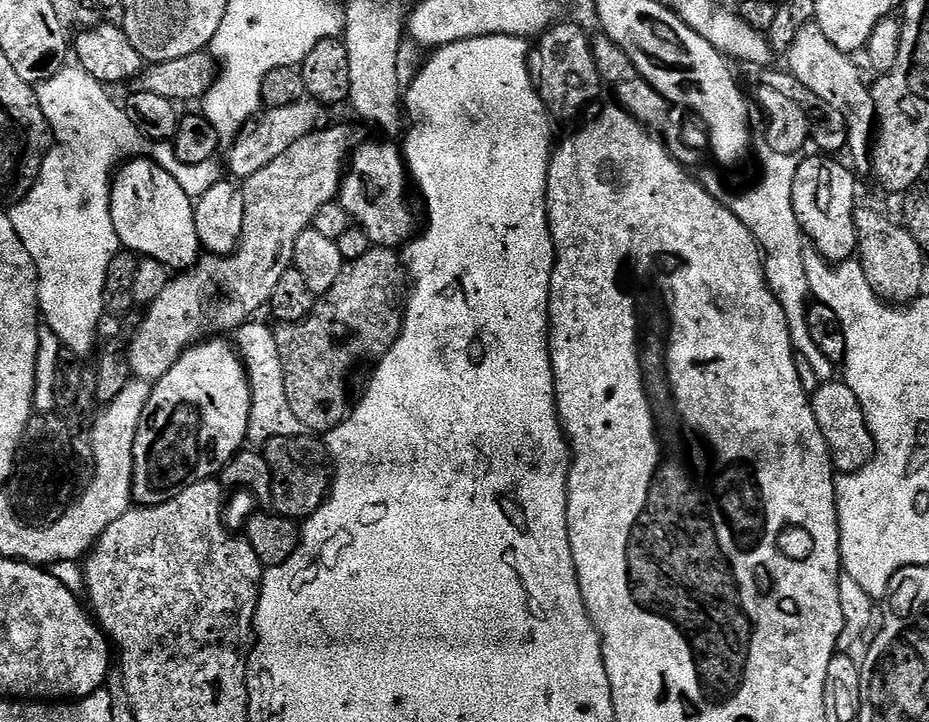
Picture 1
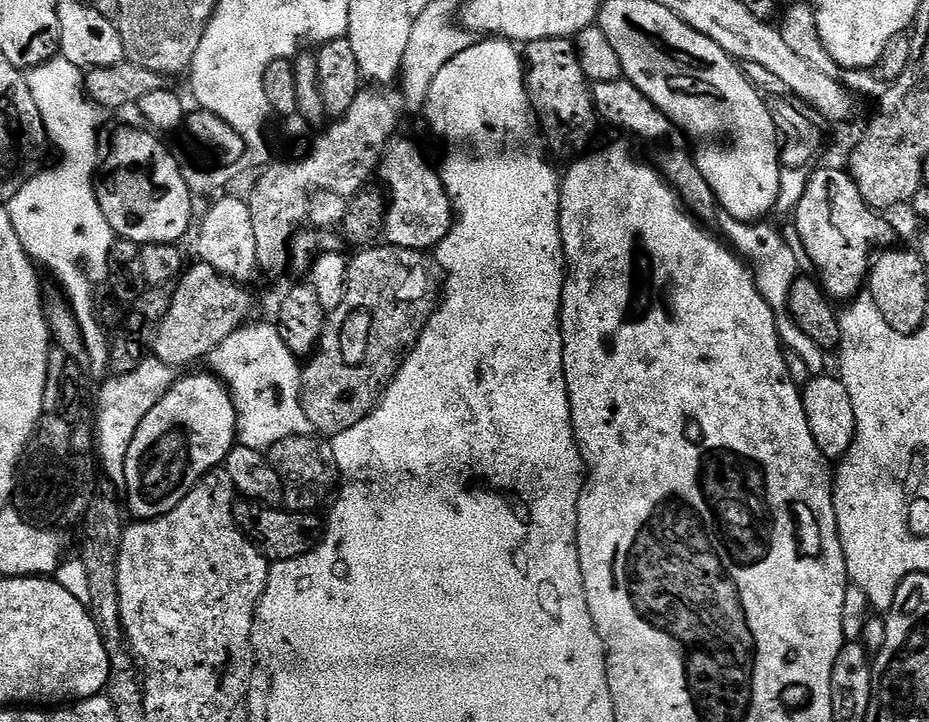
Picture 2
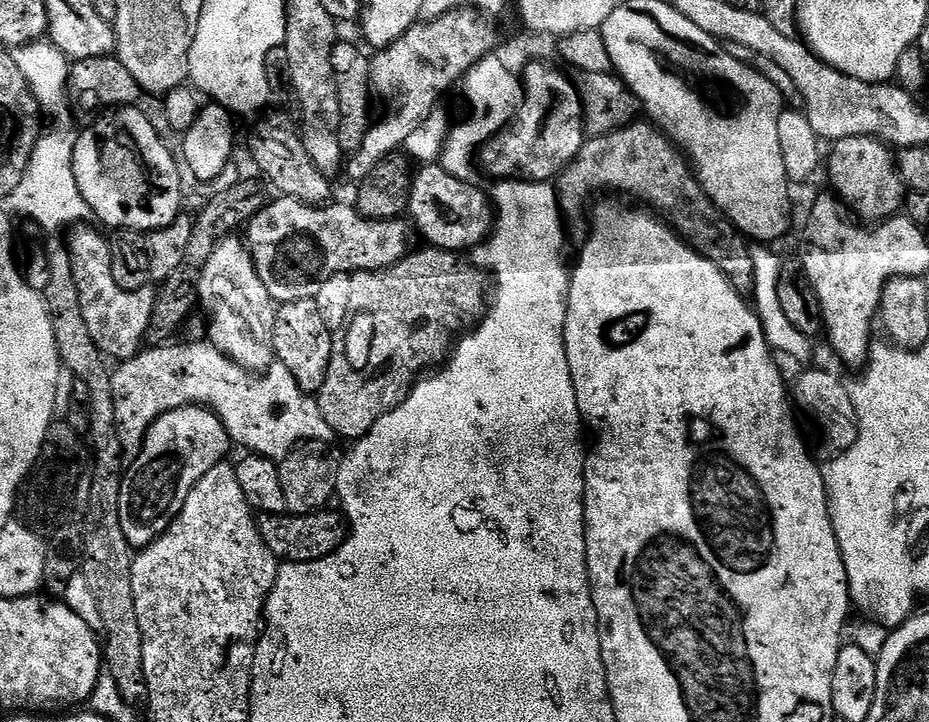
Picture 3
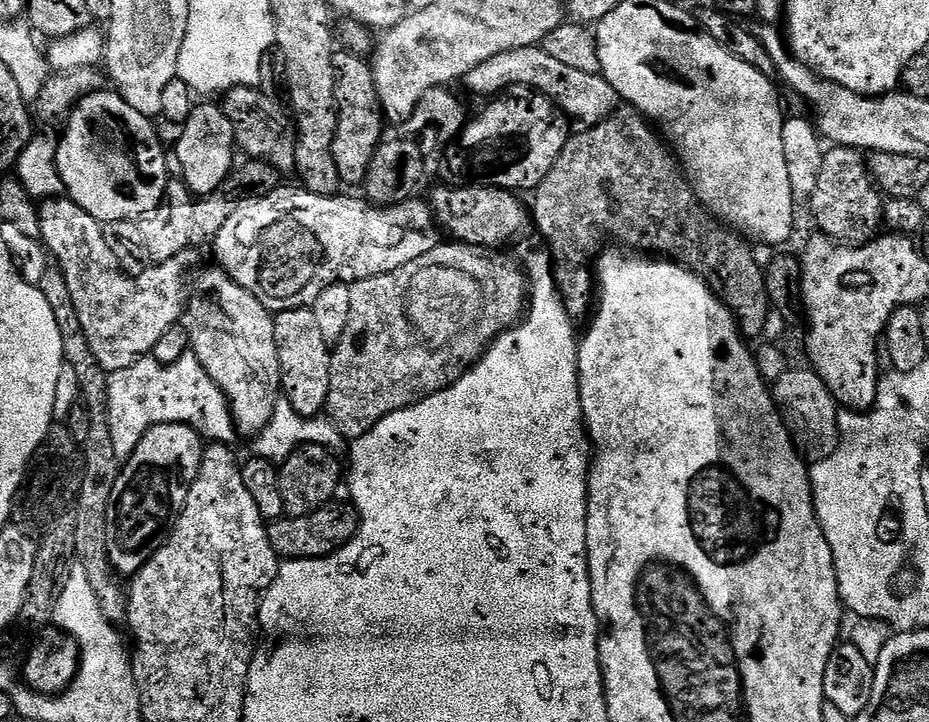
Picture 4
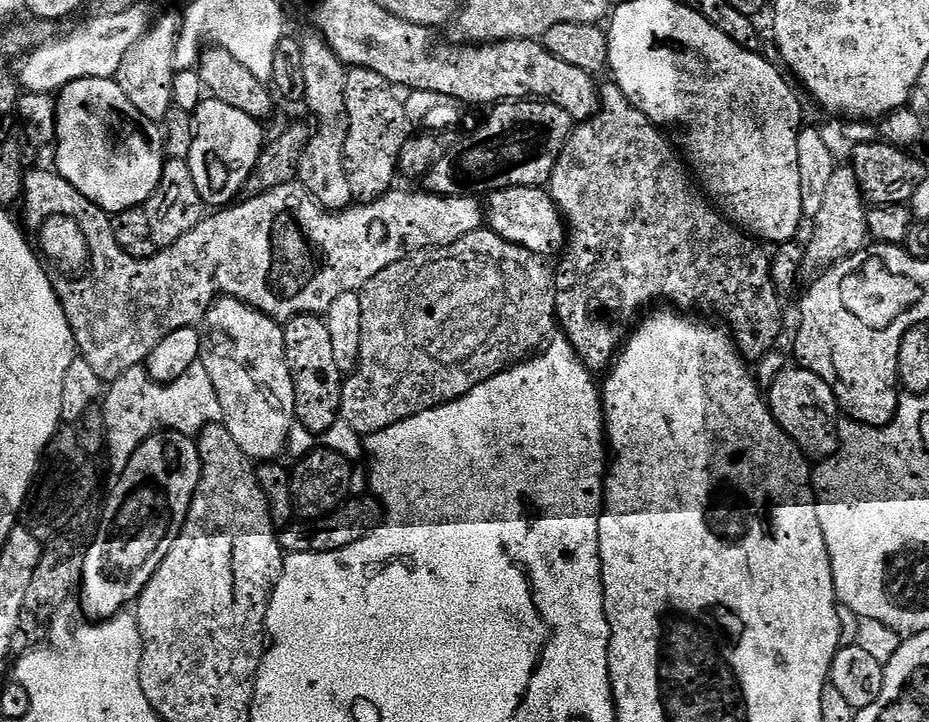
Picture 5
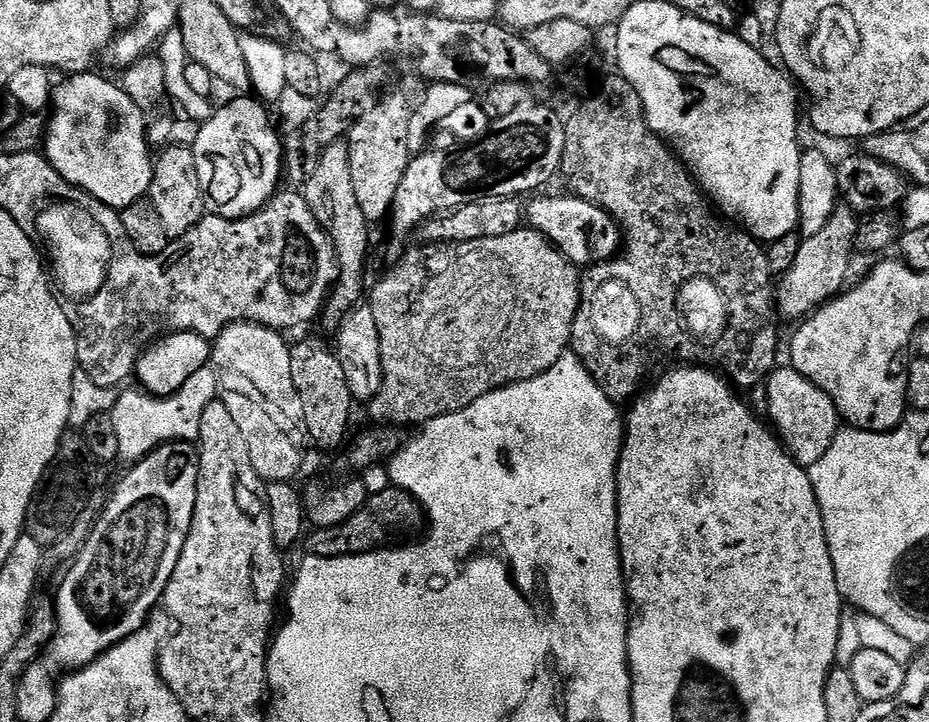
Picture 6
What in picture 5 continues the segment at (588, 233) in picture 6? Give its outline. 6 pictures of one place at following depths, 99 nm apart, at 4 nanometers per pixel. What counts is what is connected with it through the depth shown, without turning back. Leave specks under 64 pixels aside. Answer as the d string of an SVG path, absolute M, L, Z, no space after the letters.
M543 187L507 188L491 193L486 200L486 224L506 242L522 246L536 256L552 258L563 253L566 247L564 217Z

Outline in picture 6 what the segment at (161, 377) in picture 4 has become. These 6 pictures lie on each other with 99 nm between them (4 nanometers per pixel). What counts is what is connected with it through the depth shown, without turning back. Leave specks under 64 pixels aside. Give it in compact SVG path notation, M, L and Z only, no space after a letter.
M205 366L198 370L198 374L190 374L183 386L169 396L154 396L136 386L129 392L123 392L117 395L116 404L110 415L114 422L119 463L131 466L144 459L161 444L199 441L202 410L212 400L217 399L216 374L211 367Z

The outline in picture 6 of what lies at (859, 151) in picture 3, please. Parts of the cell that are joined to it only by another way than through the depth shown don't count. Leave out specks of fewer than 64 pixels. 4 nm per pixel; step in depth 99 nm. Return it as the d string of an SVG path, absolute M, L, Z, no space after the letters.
M838 208L822 230L801 241L793 262L774 284L774 308L779 315L781 312L788 320L803 321L845 287L844 275L850 266L850 250L854 248L857 232L859 223L855 213L848 208Z

